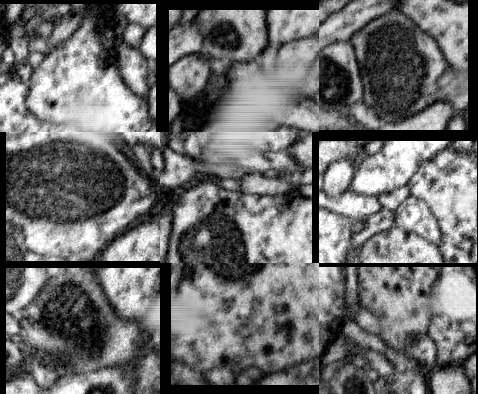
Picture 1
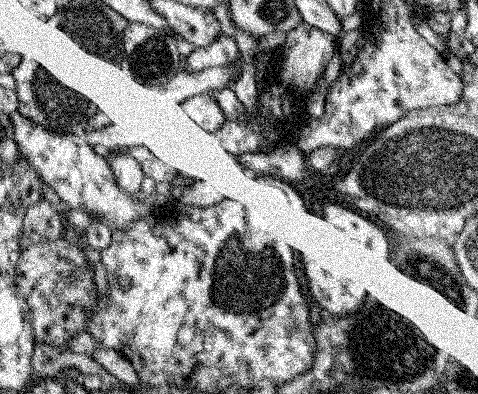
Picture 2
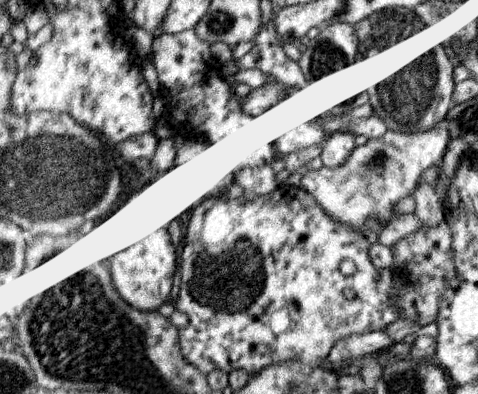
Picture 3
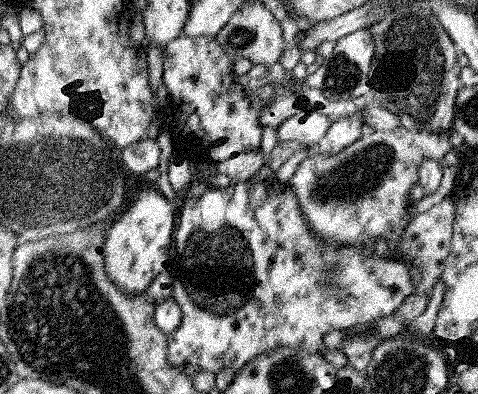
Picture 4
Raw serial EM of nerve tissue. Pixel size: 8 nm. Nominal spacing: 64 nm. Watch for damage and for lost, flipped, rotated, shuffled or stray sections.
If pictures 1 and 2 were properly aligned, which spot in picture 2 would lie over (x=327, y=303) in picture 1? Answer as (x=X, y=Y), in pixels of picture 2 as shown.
(x=133, y=325)

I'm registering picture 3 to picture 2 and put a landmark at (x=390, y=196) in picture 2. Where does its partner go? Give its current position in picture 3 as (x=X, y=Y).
(x=88, y=199)

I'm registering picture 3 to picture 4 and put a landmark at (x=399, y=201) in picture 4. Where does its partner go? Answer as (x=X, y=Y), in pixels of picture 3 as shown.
(x=397, y=213)

